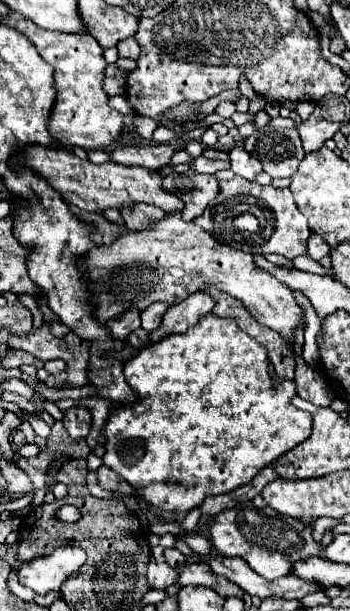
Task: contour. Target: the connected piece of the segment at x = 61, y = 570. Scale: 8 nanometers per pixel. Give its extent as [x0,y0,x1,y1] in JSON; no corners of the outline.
[19,546,87,594]

